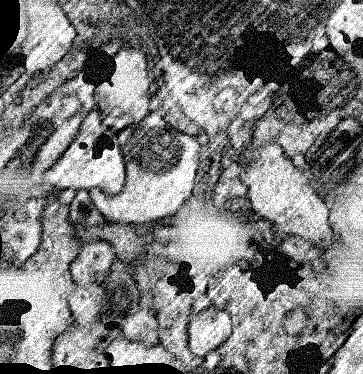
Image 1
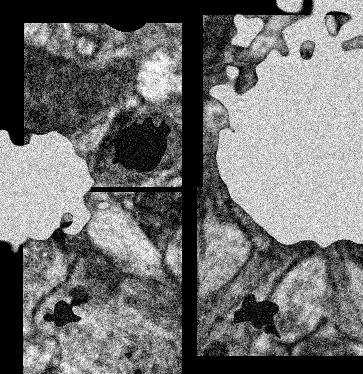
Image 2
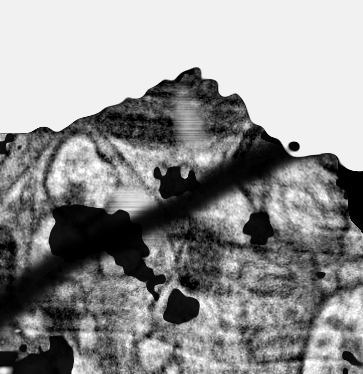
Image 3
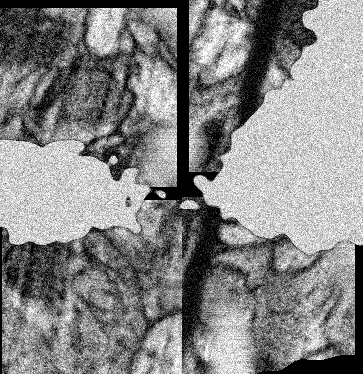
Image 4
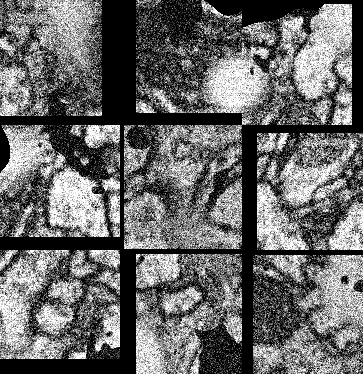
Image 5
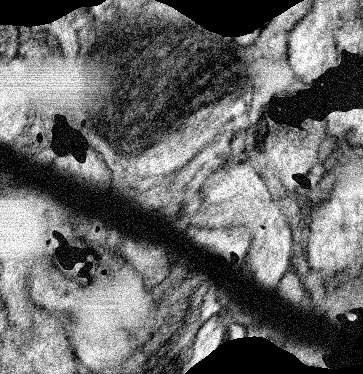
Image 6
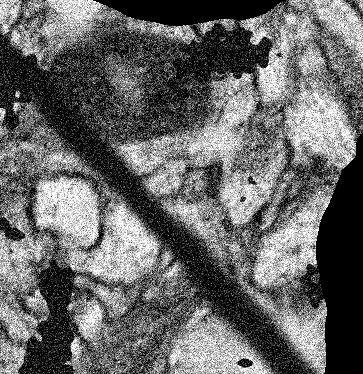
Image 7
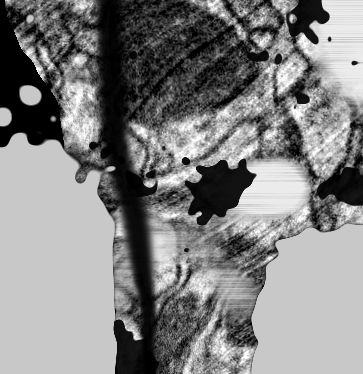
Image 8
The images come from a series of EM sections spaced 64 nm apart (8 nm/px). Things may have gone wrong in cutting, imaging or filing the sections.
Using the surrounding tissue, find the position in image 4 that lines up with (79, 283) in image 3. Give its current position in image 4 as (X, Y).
(246, 277)

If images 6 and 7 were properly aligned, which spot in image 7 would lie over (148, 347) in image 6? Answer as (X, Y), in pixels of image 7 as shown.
(110, 372)

